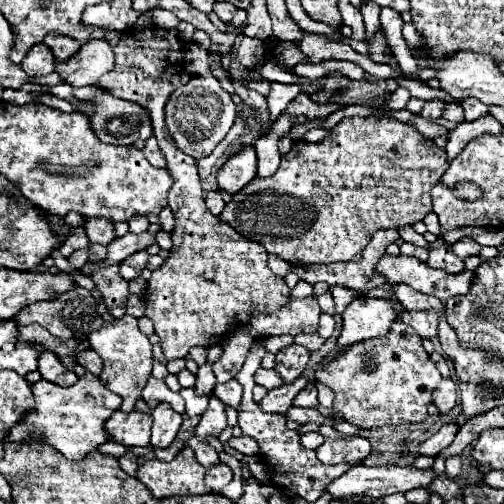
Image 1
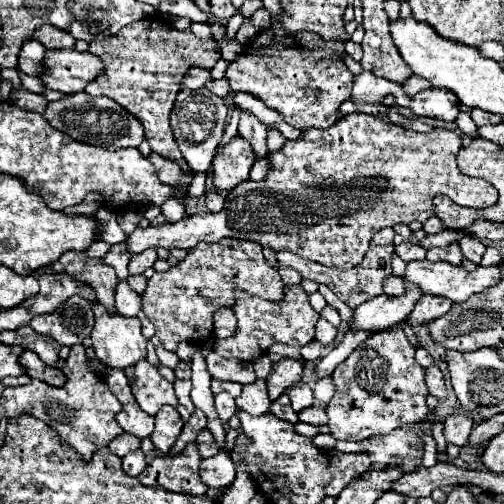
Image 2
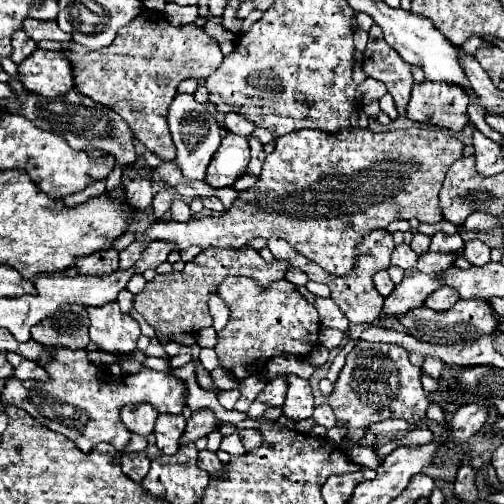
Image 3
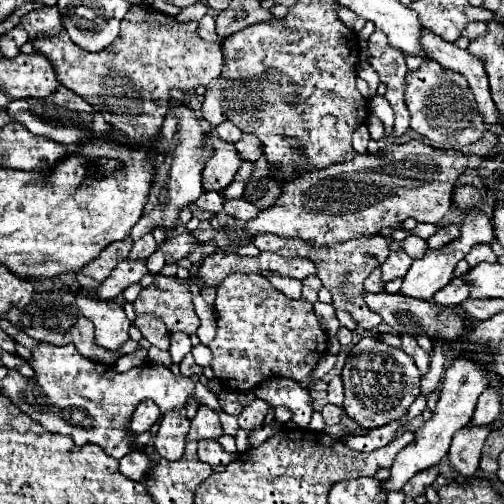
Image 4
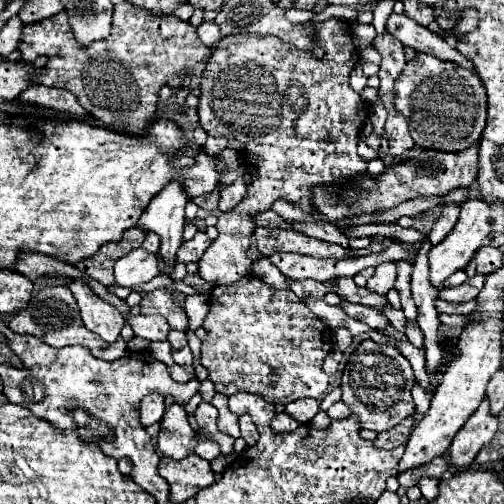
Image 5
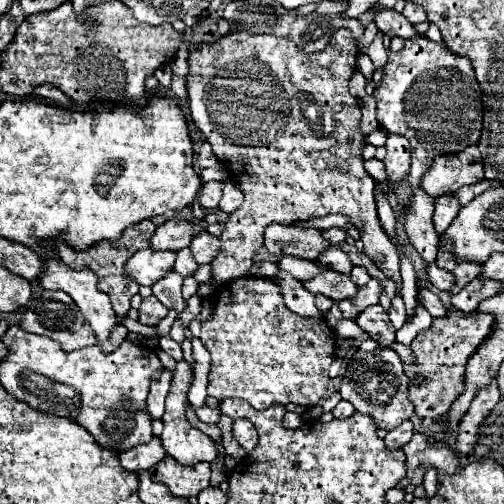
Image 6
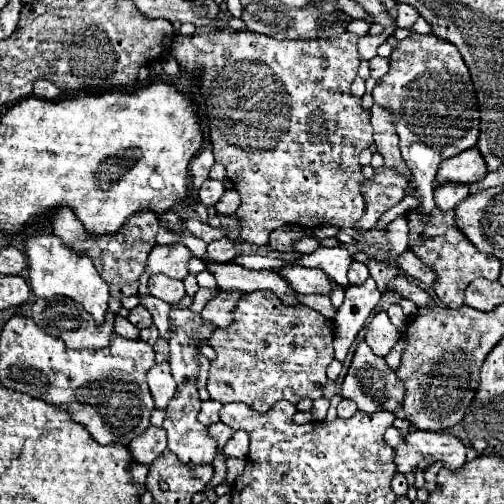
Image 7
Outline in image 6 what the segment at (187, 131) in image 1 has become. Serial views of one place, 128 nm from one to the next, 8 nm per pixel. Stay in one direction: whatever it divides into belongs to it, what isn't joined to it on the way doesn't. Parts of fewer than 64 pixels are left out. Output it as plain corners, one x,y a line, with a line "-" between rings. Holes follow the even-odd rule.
168,270
168,274
152,286
152,292
166,308
174,310
178,316
184,312
186,300
182,296
182,276
176,270

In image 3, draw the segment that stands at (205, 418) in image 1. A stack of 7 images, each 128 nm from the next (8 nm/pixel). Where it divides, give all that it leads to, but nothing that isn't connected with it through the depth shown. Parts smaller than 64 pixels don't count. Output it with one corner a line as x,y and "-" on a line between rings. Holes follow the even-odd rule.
226,390
226,392
220,392
220,394
218,394
218,400
220,400
220,404
222,404
226,410
232,410
234,404
236,404
236,400
238,400
238,396
240,396
238,390

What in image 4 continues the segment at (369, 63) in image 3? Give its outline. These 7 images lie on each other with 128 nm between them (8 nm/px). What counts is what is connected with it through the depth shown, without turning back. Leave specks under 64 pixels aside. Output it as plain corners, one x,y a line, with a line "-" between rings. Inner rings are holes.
374,30
374,34
368,38
368,50
370,66
378,72
380,82
386,84
384,98
394,108
394,136
402,136
410,124
410,112
404,104
404,84
410,72
406,66
406,58
400,50
388,44
388,38
380,30

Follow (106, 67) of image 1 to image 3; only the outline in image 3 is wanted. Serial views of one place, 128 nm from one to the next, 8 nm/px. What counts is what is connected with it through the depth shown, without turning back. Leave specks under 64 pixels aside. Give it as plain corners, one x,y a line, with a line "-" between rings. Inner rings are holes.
36,50
20,66
20,82
34,94
54,98
74,88
72,66
64,52

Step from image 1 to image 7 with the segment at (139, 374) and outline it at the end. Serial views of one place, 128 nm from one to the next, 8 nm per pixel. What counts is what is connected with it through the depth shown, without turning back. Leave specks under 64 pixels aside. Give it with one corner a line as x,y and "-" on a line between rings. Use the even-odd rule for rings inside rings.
40,234
34,238
26,238
26,256
28,256
28,280
30,288
36,296
52,298
52,296
68,296
84,306
88,314
94,316
96,324
104,324
104,316
108,312
108,284
102,280
98,270
94,268
88,256
76,256
62,240
54,234

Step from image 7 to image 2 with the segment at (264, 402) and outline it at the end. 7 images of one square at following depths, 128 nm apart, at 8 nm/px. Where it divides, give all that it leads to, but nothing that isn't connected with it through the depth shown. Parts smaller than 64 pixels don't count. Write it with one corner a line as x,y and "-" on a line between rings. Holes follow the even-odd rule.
300,284
286,286
284,294
286,294
284,300
268,302
268,300
248,296
240,290
236,290
234,314
238,318
238,330
232,338
216,340
212,350
224,358
238,358
244,362
252,362
252,360
256,360
258,354
264,354
274,342
304,346
310,340
314,340
314,326
316,326
320,314
308,304
308,294
302,290

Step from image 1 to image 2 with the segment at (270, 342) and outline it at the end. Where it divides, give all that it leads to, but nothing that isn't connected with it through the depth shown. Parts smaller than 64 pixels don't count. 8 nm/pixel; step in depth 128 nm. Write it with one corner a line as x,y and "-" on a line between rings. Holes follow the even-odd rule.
282,342
272,344
266,354
268,354
268,358
270,358
272,362
278,362
278,360
282,360
282,358
286,358
286,356
294,356
294,358
300,358
300,360
304,362
304,358
300,356
300,348
298,348
298,346
288,346
288,344
282,344

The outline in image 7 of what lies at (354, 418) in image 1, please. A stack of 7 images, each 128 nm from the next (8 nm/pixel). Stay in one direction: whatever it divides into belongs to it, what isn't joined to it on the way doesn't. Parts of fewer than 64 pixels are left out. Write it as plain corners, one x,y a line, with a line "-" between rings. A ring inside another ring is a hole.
360,342
352,364
348,368
348,374
342,382
342,398
350,398
356,402
358,410
362,412
396,412
398,408
402,408
402,400
404,400
404,384
398,378
396,370
392,370
384,358
376,356
366,342

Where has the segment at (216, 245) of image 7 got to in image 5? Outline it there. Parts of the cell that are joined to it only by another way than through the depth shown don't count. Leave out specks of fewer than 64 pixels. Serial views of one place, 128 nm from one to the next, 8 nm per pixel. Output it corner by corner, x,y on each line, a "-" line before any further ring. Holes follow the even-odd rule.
196,232
196,236
192,240
182,242
178,254
176,254
176,262
198,262
200,256
204,254
204,248
208,248
212,244
212,240
208,240
208,236
204,232

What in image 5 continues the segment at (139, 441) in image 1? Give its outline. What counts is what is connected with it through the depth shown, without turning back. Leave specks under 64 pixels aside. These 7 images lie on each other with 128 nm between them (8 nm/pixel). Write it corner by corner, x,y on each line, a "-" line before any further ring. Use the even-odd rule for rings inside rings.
150,394
140,404
140,422
142,426
152,426
160,422
164,414
164,398
158,394

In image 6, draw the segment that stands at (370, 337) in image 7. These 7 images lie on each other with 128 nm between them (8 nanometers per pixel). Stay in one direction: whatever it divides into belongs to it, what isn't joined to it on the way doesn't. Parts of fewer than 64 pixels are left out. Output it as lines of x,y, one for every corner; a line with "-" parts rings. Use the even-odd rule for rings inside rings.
368,306
356,316
356,324
370,336
380,336
380,346
390,346
394,342
396,330
382,306

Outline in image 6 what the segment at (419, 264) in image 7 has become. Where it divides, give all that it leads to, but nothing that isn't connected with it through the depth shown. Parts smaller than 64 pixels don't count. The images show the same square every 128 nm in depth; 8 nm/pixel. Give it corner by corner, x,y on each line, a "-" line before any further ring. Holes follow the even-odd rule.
436,264
432,268
428,268
428,278
438,290
448,290
448,288
452,288
452,282
454,282
454,276
450,272
444,272

